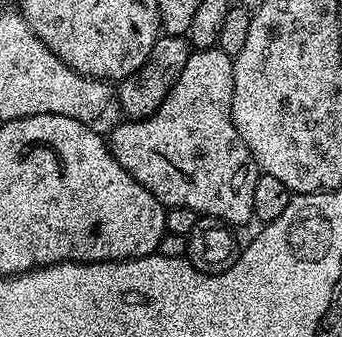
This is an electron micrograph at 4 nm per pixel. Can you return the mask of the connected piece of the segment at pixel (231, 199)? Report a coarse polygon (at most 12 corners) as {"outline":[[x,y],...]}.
{"outline":[[194,50],[157,112],[107,135],[167,209],[253,219],[234,56]]}

